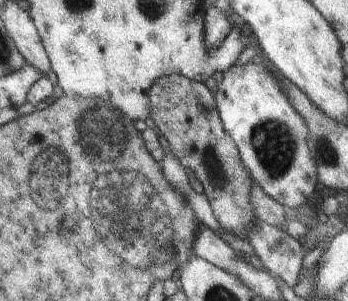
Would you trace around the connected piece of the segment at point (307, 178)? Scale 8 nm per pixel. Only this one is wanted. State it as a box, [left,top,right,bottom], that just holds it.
[214,61,318,210]

